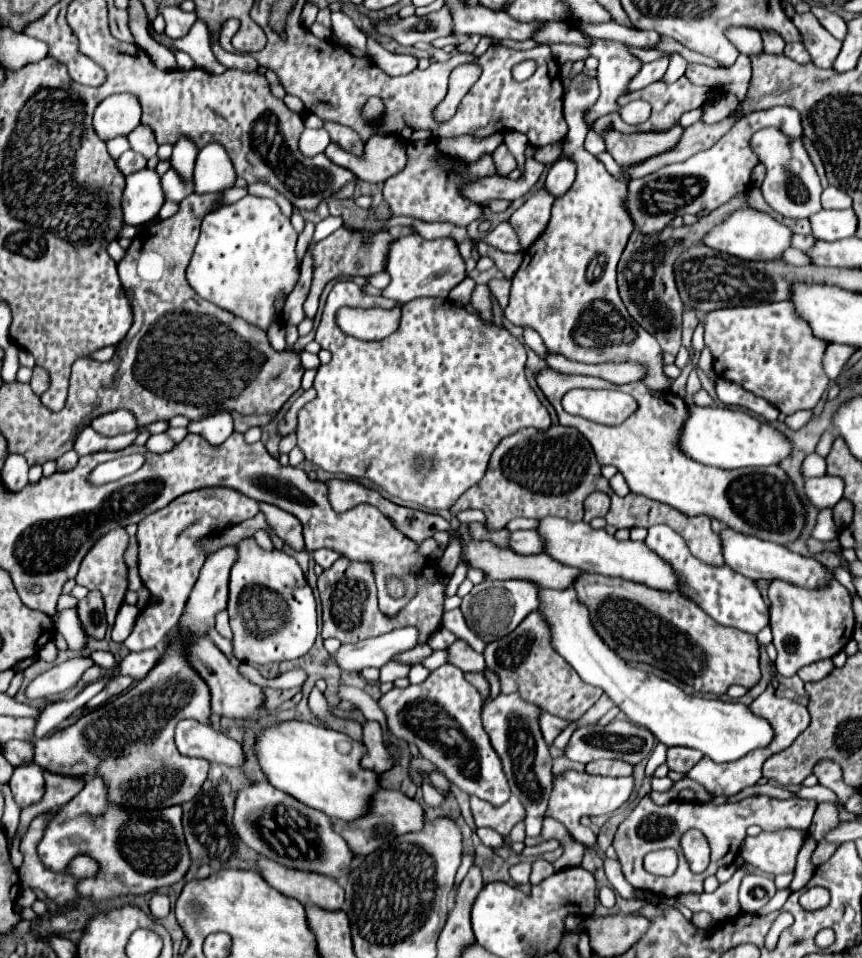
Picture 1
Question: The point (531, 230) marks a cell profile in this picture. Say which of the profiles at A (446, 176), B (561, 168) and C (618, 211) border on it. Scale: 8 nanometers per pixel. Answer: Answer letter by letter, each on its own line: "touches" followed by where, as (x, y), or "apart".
A: apart
B: touches (550, 192)
C: touches (544, 228)

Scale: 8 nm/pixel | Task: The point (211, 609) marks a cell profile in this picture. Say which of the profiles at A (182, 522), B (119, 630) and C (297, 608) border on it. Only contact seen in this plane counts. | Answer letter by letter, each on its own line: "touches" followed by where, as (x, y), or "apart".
A: touches (192, 590)
B: apart
C: touches (229, 576)

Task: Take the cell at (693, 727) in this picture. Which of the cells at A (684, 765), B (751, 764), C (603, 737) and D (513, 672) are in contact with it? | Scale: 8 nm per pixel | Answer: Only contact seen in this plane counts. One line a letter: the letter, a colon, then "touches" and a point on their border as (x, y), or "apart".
A: touches (688, 747)
B: touches (734, 760)
C: touches (642, 727)
D: touches (564, 658)

